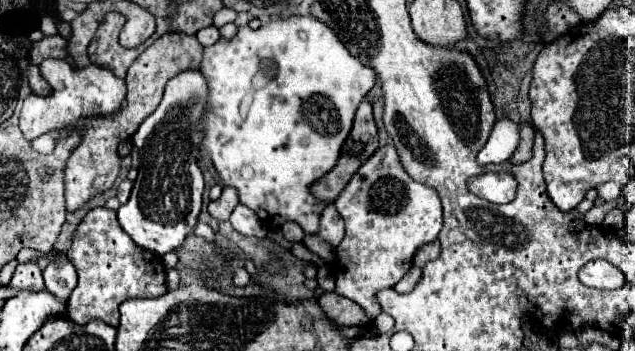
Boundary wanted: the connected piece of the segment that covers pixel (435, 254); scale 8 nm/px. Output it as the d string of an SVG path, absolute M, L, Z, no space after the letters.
M438 240L421 246L413 257L413 265L423 268L427 262L436 260L439 257L440 250Z

